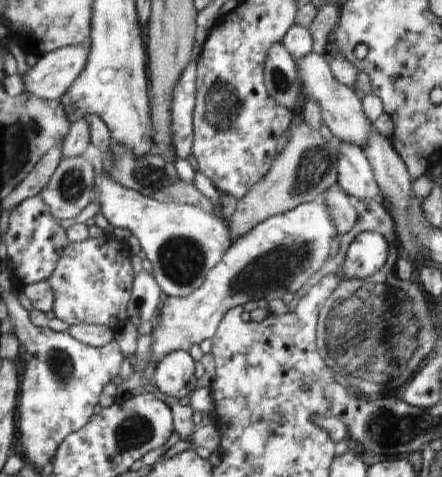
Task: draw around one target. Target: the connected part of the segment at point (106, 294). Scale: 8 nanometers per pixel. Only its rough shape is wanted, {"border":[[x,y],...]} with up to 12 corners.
{"border":[[108,231],[69,242],[55,317],[119,333],[136,274]]}

